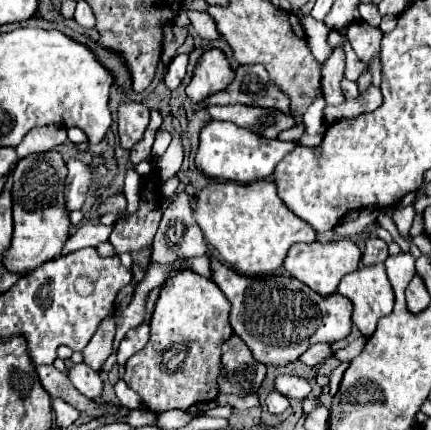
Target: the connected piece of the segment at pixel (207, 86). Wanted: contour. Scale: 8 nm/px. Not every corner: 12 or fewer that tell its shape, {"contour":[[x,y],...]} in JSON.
{"contour":[[224,52],[198,58],[186,94],[192,102],[224,90],[232,80]]}

